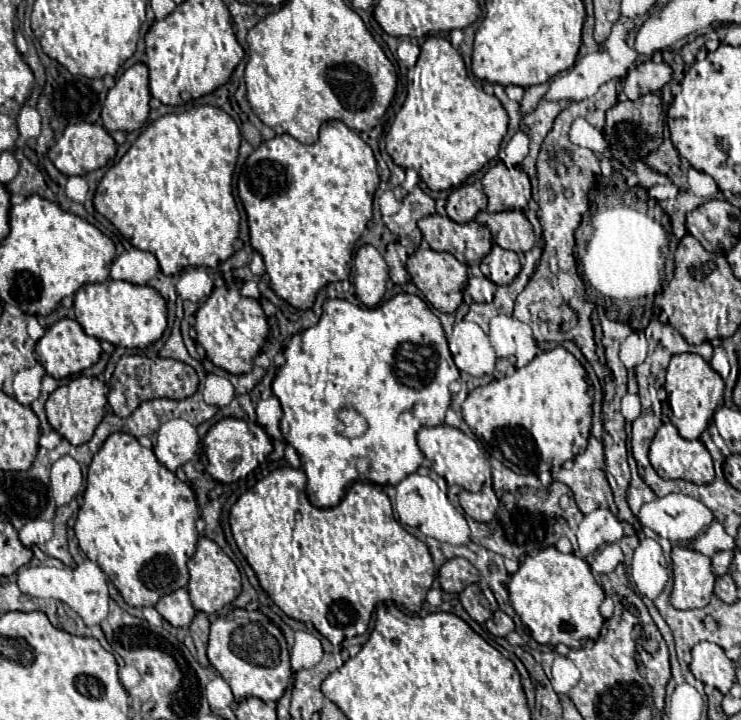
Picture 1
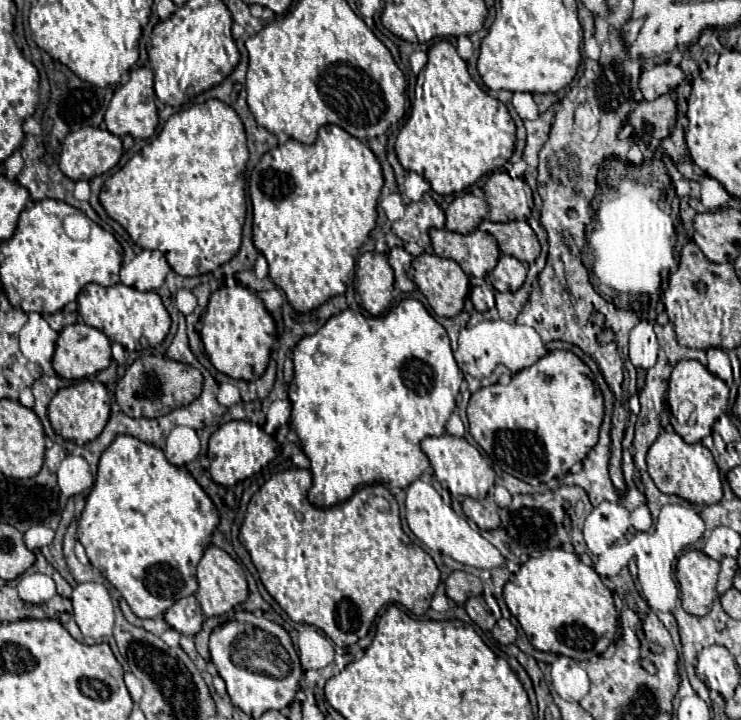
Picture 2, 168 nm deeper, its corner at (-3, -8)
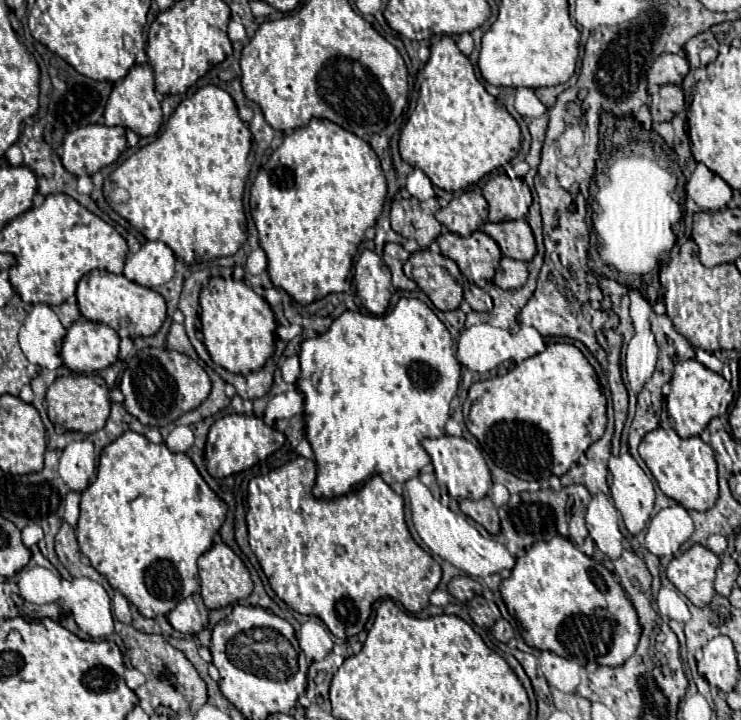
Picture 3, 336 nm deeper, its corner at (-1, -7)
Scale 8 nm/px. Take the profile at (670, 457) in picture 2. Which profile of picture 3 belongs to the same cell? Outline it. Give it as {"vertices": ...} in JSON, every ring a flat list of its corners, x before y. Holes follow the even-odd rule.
{"vertices":[[654,429,648,435,644,435,640,447,640,457,644,459,646,467,658,481,664,495,678,501,684,509,694,511,706,511,710,509,718,499,718,471,716,471,716,459,714,451,708,443,704,443,700,437,680,439,674,429]]}

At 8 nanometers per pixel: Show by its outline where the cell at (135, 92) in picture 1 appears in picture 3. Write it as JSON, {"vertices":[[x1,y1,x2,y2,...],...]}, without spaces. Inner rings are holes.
{"vertices":[[148,63,134,65,128,71,128,75,112,89,104,111,104,119,106,119,106,125,120,125,120,127,132,129,140,137,150,137,158,133,162,125,162,109,154,91,154,71]]}

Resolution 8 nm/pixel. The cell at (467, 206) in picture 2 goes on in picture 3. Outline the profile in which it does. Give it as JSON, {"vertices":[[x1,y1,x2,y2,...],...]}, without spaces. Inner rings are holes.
{"vertices":[[466,191,436,211,436,219,452,233,468,237,486,223,488,203,480,193]]}

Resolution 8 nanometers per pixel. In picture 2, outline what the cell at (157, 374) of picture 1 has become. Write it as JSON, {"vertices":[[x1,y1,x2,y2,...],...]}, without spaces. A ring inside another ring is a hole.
{"vertices":[[158,356,136,358,116,384,116,402,130,418,158,418,174,408,186,406,202,392,202,374,198,368]]}

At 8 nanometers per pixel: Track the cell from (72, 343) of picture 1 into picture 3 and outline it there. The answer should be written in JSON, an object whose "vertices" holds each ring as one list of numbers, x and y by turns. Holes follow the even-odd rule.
{"vertices":[[88,319,76,321,62,343,62,361,76,373,92,373,110,367,118,359,120,337,104,325]]}

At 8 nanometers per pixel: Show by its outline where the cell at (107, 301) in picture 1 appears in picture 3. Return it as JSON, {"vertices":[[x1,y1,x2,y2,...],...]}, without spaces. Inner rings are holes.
{"vertices":[[100,269,90,271,88,275,84,275,84,279,80,279,76,297,80,313,88,321,106,323,112,329,116,329,120,337,150,337,162,327,166,319,166,301,160,293,148,287,140,287,138,283,132,283,124,275,112,275]]}

